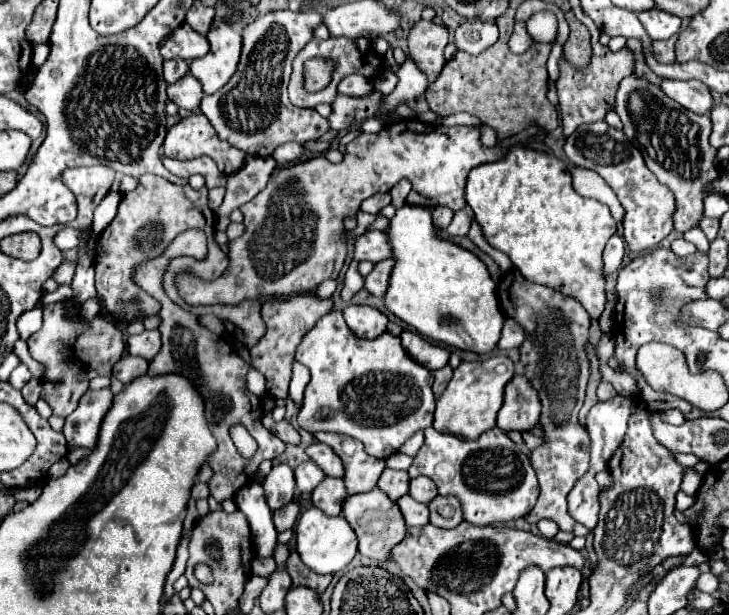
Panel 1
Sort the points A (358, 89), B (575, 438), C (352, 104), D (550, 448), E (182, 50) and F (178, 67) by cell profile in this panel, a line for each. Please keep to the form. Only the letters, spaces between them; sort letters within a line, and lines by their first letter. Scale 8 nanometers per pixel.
A
B D
C
E
F

